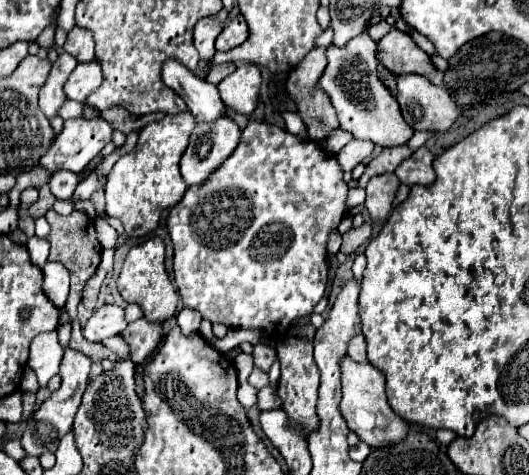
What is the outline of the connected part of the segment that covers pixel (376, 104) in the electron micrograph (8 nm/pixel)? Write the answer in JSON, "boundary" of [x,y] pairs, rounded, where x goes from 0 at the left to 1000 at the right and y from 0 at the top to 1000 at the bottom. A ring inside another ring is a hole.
{"boundary":[[[692,67],[665,80],[650,101],[620,97],[620,139],[609,164],[609,181],[616,181],[616,194],[624,198],[647,274],[658,274],[669,291],[703,295],[707,303],[767,303],[783,274],[764,257],[749,206],[741,206],[737,194],[715,168],[715,131],[707,122],[707,105],[711,88]]]}

